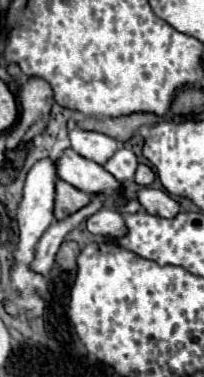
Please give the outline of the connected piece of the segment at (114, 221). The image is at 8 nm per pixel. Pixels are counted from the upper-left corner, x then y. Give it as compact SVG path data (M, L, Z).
M102 208L94 216L88 218L88 230L92 234L100 234L106 238L122 238L128 232L128 228L124 224L124 216L116 210L108 210L108 208Z

